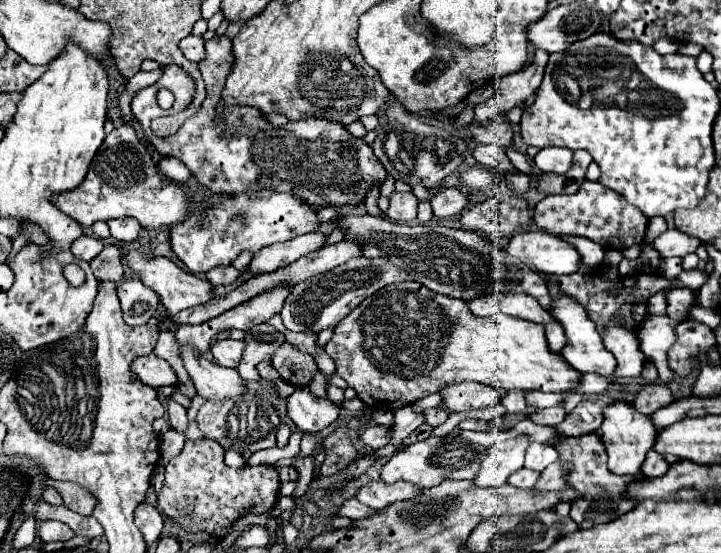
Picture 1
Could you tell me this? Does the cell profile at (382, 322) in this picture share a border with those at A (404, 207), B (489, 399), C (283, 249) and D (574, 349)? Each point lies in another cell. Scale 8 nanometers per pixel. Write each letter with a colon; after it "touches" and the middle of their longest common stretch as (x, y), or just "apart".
A: apart
B: touches (470, 381)
C: apart
D: touches (569, 363)

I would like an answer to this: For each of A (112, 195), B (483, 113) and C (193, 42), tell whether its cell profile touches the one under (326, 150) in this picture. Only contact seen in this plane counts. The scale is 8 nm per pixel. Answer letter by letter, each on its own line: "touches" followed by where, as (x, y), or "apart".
A: touches (148, 145)
B: apart
C: touches (205, 52)

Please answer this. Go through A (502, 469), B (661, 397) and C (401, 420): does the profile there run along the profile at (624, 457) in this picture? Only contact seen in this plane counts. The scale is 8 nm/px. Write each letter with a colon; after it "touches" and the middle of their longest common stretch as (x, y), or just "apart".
A: apart
B: touches (638, 410)
C: apart

